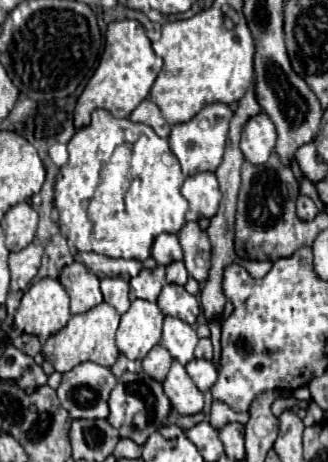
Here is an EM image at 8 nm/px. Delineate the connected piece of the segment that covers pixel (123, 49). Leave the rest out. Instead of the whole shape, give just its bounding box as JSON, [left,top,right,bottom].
[75,19,163,129]

